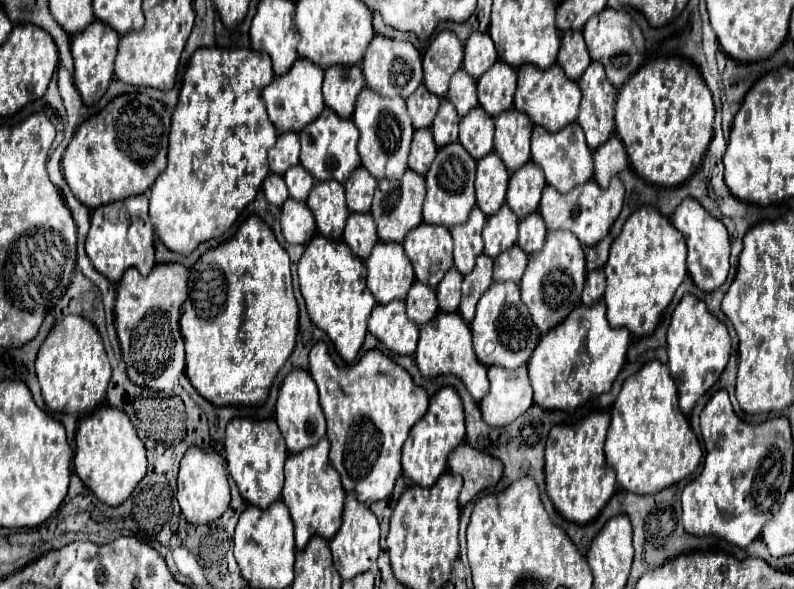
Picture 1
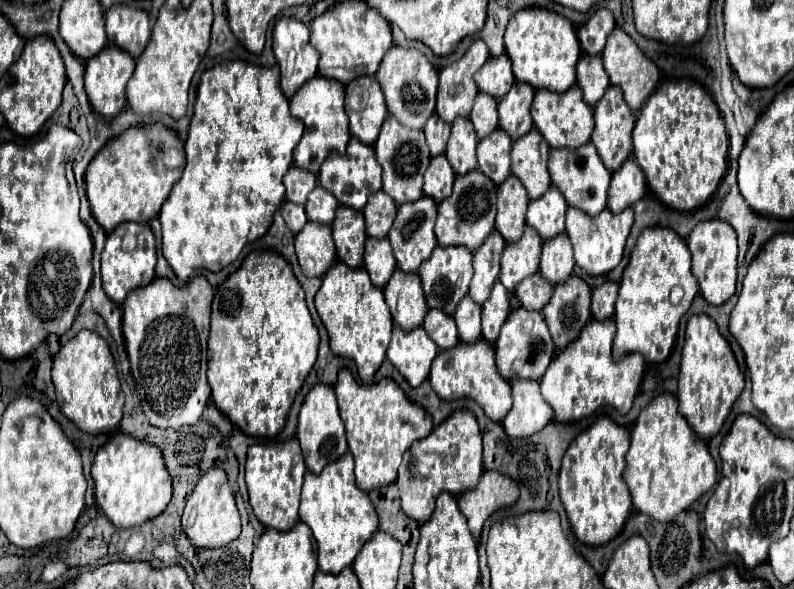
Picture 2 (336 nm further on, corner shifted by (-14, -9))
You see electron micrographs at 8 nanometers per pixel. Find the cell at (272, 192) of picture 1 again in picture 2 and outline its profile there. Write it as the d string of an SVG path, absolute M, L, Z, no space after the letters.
M289 201L283 203L283 207L281 207L281 215L283 215L287 227L289 227L293 233L299 233L299 231L305 227L305 223L307 223L305 207L299 207L299 205L289 203Z

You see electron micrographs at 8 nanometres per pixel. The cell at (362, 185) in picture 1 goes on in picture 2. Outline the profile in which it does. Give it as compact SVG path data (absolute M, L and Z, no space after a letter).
M383 191L371 193L369 201L363 209L367 235L377 237L377 239L387 237L387 233L395 221L395 213L397 213L397 205L393 203L393 199L389 195L385 195Z

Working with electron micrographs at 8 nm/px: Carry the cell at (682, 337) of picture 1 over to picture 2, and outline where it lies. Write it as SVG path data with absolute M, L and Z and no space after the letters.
M693 315L687 323L687 337L679 367L679 413L689 421L701 439L711 439L731 413L733 403L745 387L745 377L735 361L727 339L707 315Z

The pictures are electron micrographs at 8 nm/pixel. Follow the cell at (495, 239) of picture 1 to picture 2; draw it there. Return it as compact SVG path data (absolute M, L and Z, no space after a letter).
M531 227L525 229L523 237L517 243L509 243L503 251L501 259L501 275L499 281L507 291L513 291L527 275L539 271L543 239Z

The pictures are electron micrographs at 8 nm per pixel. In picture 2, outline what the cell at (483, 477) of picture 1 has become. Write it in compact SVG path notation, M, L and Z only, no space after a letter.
M485 471L479 479L479 485L471 491L465 491L457 503L461 513L469 521L469 529L475 539L479 539L485 519L497 509L515 505L519 497L519 487L513 479L499 471Z

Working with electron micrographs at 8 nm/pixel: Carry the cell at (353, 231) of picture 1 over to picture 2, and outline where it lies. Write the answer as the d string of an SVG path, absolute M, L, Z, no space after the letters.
M367 237L365 243L365 269L375 283L375 287L383 289L387 279L391 279L395 271L395 257L391 255L391 243L387 239Z

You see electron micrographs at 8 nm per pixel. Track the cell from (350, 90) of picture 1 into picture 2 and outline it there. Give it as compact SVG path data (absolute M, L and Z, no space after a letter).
M375 77L353 79L345 87L345 111L349 115L351 135L359 141L373 145L379 137L379 127L387 117L383 91Z

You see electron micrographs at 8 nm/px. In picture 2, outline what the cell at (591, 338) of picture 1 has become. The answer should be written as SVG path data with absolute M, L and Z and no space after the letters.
M591 319L591 323L583 327L583 335L579 335L575 343L569 343L551 361L551 367L547 367L541 379L541 393L545 401L551 405L555 413L555 421L573 423L591 415L595 409L603 405L615 407L619 413L629 413L631 403L643 379L645 359L643 355L633 353L633 355L625 355L625 359L621 361L613 361L611 357L613 337L615 337L613 319L605 319L605 321Z

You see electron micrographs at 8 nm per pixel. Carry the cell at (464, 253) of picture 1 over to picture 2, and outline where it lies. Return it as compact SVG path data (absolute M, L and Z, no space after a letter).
M493 231L489 239L473 253L473 279L469 287L469 297L483 305L487 301L487 295L491 293L491 287L499 279L499 261L503 255L505 239L499 235L499 231Z

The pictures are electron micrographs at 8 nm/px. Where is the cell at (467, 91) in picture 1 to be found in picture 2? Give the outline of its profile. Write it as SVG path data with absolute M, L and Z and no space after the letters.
M479 93L473 105L473 111L469 115L471 123L475 125L475 133L479 139L485 139L491 131L499 127L497 121L497 99L493 99L487 93Z

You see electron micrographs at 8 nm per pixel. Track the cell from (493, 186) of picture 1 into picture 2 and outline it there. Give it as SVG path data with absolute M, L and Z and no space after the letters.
M509 175L497 189L497 223L495 229L515 243L521 239L525 229L525 213L529 205L529 195L515 175Z

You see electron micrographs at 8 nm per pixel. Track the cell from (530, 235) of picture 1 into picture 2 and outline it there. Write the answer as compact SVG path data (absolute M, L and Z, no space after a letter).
M557 235L549 241L543 243L543 253L541 253L541 275L553 283L565 283L575 267L573 259L573 247L567 239L567 235Z

